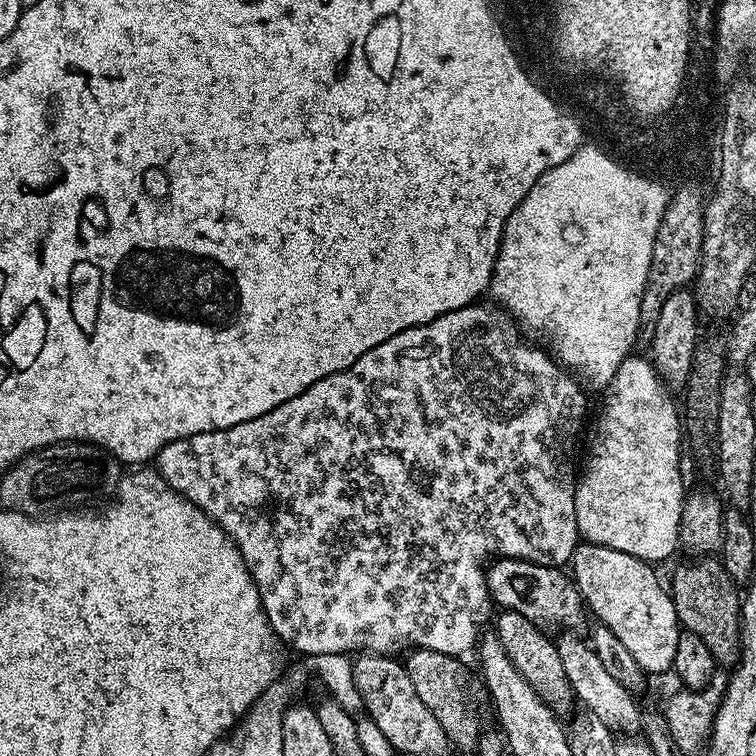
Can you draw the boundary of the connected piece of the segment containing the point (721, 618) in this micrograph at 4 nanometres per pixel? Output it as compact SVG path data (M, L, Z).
M698 558L693 564L680 564L672 572L670 595L674 602L676 619L687 631L698 634L702 642L706 642L706 650L710 650L717 662L733 659L738 648L740 635L740 611L742 600L736 597L732 589L733 577L725 570L719 559Z

